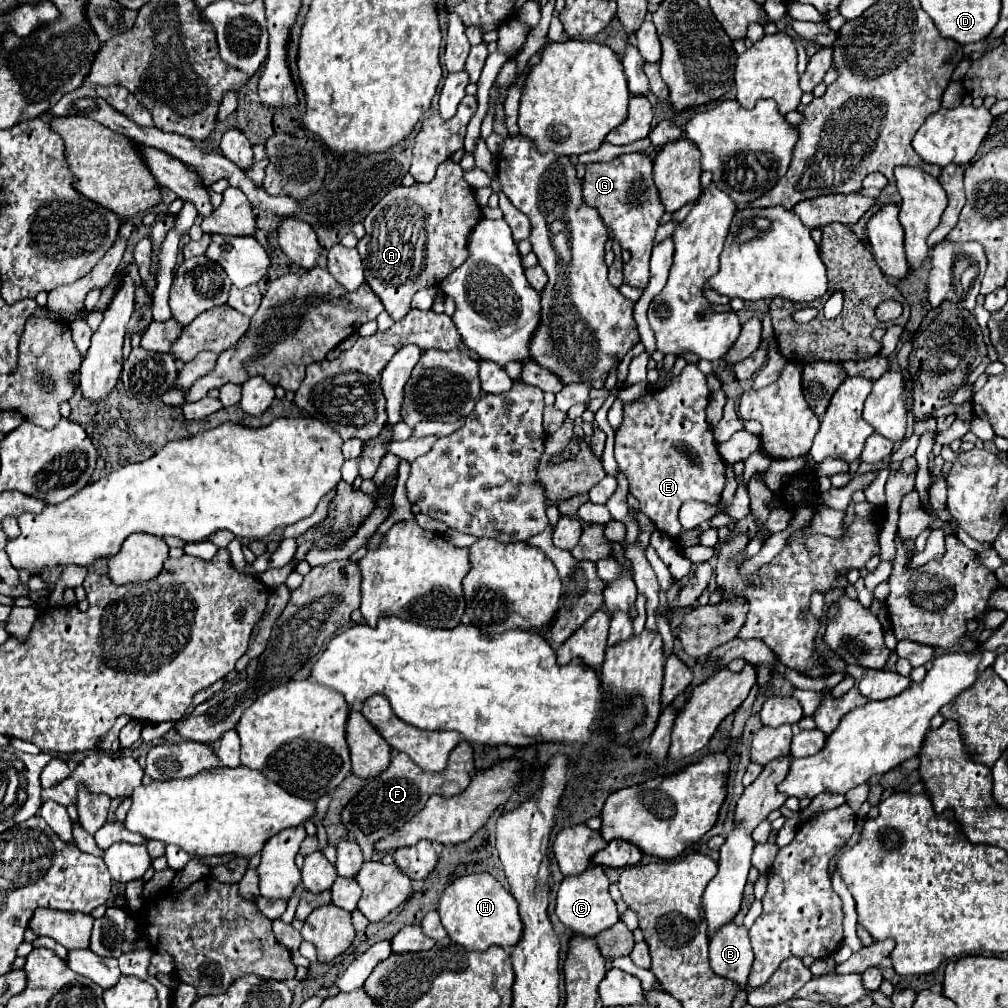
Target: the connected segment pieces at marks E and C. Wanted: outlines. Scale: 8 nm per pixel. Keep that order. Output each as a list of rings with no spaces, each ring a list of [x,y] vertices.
[[[686,364],[682,374],[670,380],[670,384],[662,390],[648,390],[644,396],[624,404],[624,418],[620,428],[616,430],[616,462],[618,468],[626,474],[630,482],[630,494],[640,502],[640,510],[656,524],[660,532],[676,538],[680,548],[698,544],[698,530],[682,534],[682,526],[678,522],[678,510],[688,500],[702,500],[708,504],[716,504],[724,490],[724,462],[716,452],[716,442],[712,436],[712,426],[706,422],[706,406],[708,406],[710,390],[706,376],[698,370],[696,364]]]
[[[592,866],[578,876],[564,878],[556,898],[556,916],[576,936],[594,938],[598,932],[612,928],[618,922],[618,912],[616,912],[616,902],[608,892],[608,886],[610,882],[600,866]]]

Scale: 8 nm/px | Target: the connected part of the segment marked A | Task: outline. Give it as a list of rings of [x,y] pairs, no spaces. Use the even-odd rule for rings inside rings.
[[[446,160],[444,164],[440,164],[436,178],[430,184],[414,184],[410,188],[406,186],[398,186],[394,190],[390,190],[374,210],[370,210],[370,216],[366,216],[364,220],[364,228],[366,228],[366,236],[358,242],[358,252],[366,270],[366,282],[370,284],[370,288],[374,290],[374,294],[382,300],[386,312],[394,318],[394,320],[402,320],[402,316],[406,316],[406,312],[410,310],[410,300],[412,296],[422,290],[422,288],[432,288],[438,286],[452,270],[456,270],[462,262],[466,262],[468,258],[468,234],[472,232],[472,228],[482,220],[480,216],[480,206],[476,202],[476,194],[474,188],[468,186],[468,182],[464,180],[464,170],[460,164]],[[418,208],[426,220],[426,260],[418,262]]]

